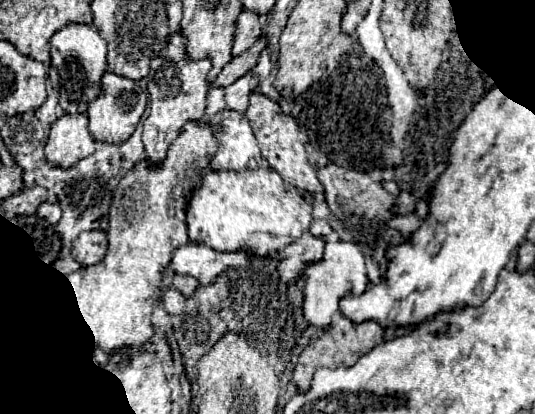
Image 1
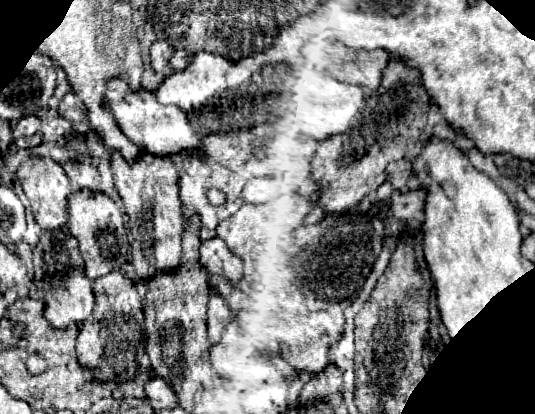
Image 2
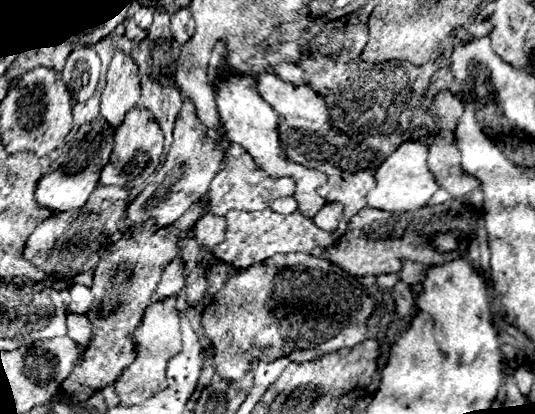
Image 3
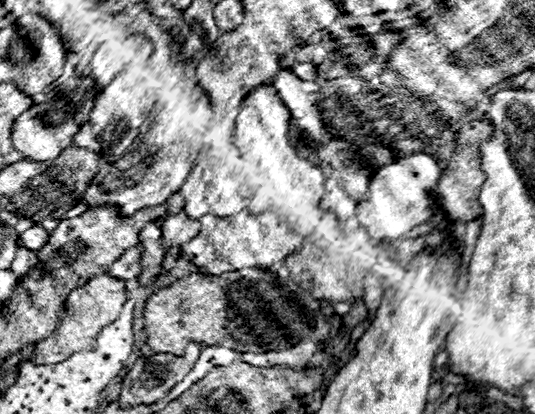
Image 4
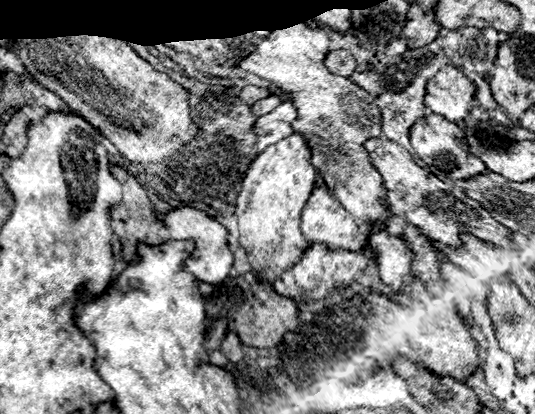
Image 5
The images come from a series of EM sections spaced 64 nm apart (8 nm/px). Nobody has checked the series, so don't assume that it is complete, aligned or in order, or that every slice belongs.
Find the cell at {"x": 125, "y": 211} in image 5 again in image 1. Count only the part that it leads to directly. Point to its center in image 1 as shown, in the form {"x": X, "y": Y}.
{"x": 345, "y": 343}

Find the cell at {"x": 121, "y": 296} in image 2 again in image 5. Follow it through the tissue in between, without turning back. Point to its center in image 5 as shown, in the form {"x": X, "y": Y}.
{"x": 532, "y": 207}

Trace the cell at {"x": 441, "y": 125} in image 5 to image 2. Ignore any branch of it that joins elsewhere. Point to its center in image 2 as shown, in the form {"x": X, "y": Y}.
{"x": 97, "y": 225}

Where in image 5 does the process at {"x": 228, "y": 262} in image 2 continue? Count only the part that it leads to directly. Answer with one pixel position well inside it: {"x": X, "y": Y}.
{"x": 395, "y": 259}

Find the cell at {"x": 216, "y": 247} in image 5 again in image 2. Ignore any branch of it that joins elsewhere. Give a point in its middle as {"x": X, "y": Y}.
{"x": 326, "y": 103}

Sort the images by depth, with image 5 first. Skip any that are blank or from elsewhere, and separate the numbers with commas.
5, 1, 4, 3, 2

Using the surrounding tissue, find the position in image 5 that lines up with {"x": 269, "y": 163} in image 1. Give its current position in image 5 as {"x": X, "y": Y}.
{"x": 302, "y": 252}

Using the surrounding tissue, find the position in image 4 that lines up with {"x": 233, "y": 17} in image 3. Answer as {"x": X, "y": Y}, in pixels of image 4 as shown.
{"x": 281, "y": 23}

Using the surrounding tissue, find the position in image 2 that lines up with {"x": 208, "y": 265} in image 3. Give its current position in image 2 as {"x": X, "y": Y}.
{"x": 239, "y": 290}

